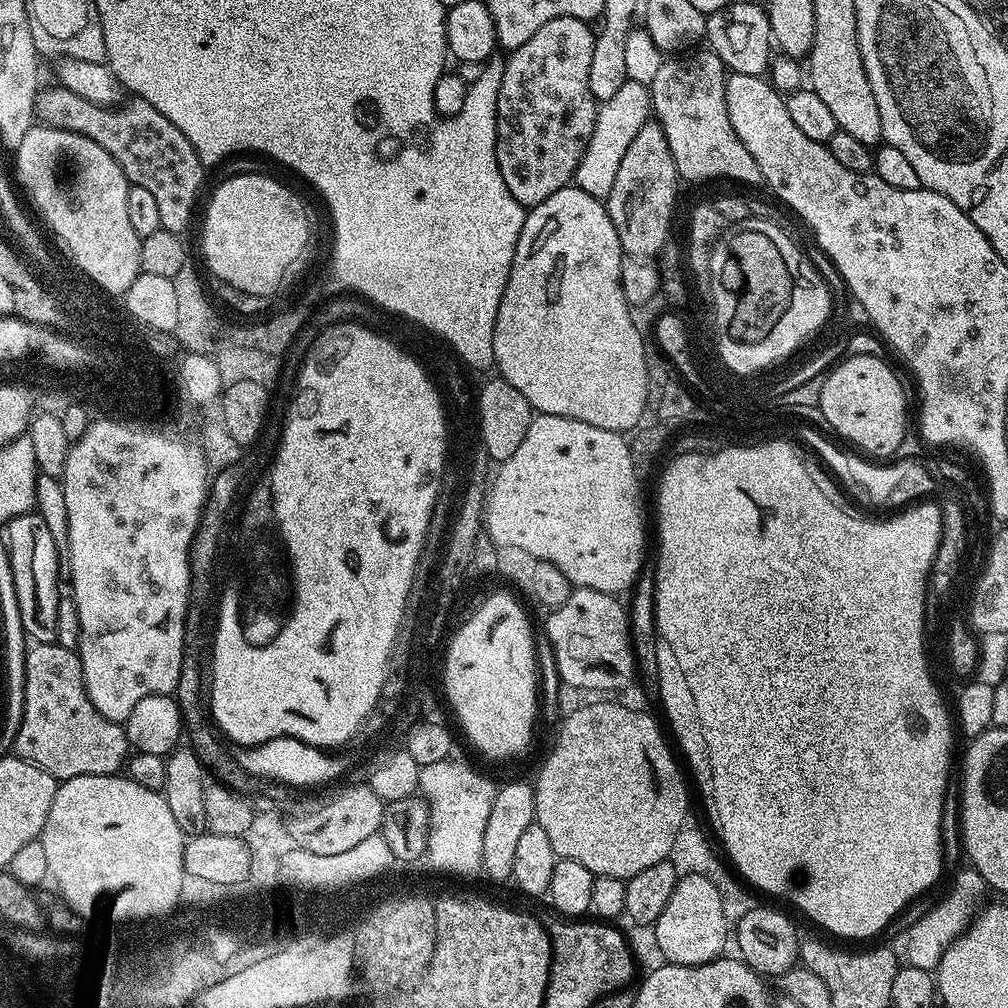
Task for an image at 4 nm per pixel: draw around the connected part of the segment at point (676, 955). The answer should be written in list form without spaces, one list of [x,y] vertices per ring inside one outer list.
[[[686,875],[680,877],[680,880],[674,886],[674,894],[670,894],[670,902],[666,902],[666,910],[655,922],[657,930],[658,943],[662,948],[667,963],[685,964],[694,966],[695,964],[705,964],[711,960],[717,959],[724,948],[724,943],[730,940],[730,921],[726,918],[722,910],[722,898],[715,888],[714,883],[707,877]]]

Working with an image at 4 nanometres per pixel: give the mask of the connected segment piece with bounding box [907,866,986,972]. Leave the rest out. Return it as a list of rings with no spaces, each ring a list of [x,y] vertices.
[[[964,866],[953,878],[952,889],[925,916],[920,916],[913,922],[912,929],[908,932],[907,963],[913,968],[921,968],[927,972],[935,970],[946,950],[972,923],[972,917],[976,915],[985,899],[984,892],[986,893],[986,885],[982,877],[975,868]]]

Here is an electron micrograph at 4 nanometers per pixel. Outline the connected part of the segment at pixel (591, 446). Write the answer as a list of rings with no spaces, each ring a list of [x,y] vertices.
[[[536,414],[533,415],[529,429],[526,430],[518,450],[514,451],[509,460],[501,463],[496,470],[496,477],[492,480],[492,488],[490,484],[486,492],[486,511],[483,518],[486,531],[496,547],[500,550],[517,548],[518,551],[532,556],[533,561],[545,560],[558,566],[558,570],[562,570],[562,574],[566,574],[569,582],[577,588],[621,594],[620,592],[626,591],[635,582],[636,575],[640,572],[640,563],[644,560],[644,508],[640,505],[642,484],[634,476],[629,441],[621,433],[602,430],[598,426],[590,426],[590,422],[578,422],[574,418]]]

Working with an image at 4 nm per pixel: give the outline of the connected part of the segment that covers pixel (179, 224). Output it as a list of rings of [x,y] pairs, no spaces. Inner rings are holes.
[[[54,86],[49,92],[41,91],[37,95],[35,115],[52,128],[77,132],[98,142],[98,146],[102,146],[102,150],[106,150],[106,154],[110,154],[110,158],[122,166],[129,184],[143,186],[154,194],[160,226],[168,232],[184,234],[192,220],[196,195],[200,192],[206,168],[200,163],[194,146],[186,142],[186,134],[182,134],[182,130],[178,130],[170,118],[158,114],[150,102],[128,98],[128,101],[125,99],[108,107],[87,101],[70,89]]]

